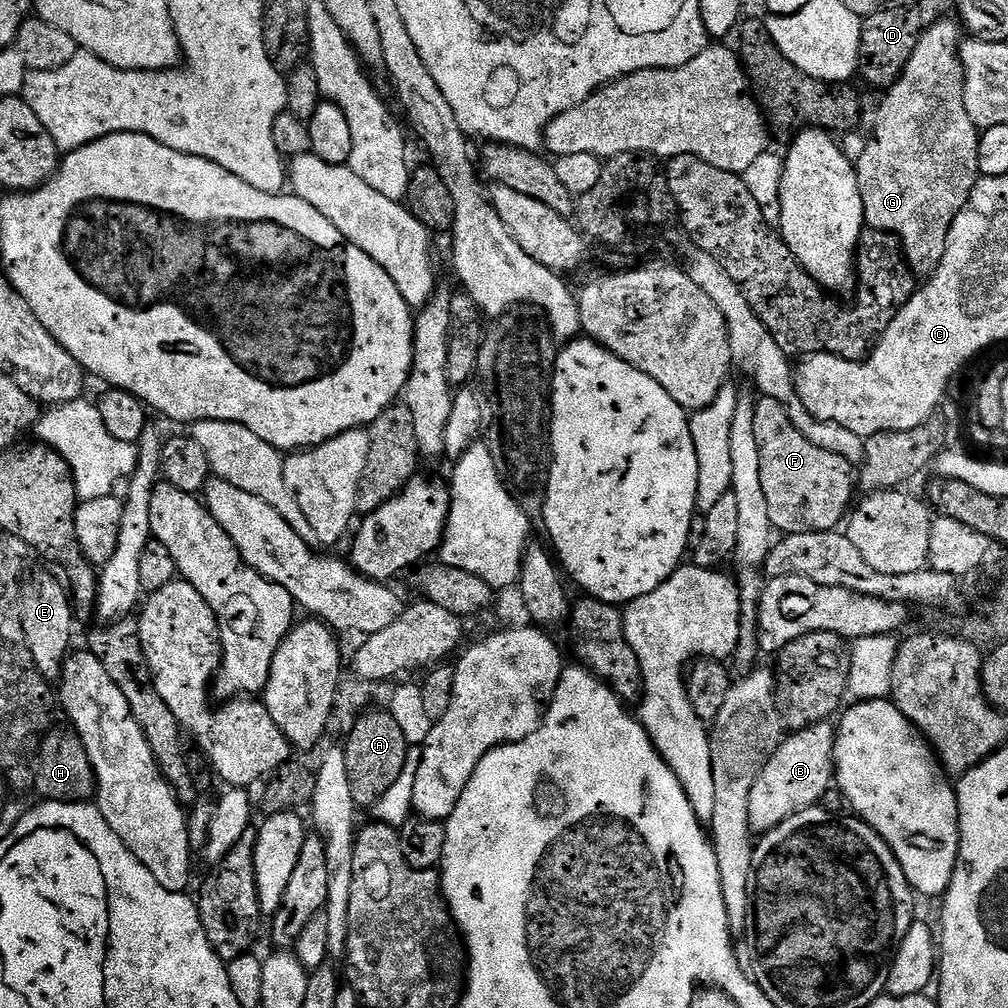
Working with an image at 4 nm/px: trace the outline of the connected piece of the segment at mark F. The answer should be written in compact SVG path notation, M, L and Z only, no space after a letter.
M760 396L756 400L754 430L758 434L760 443L762 490L766 494L766 507L770 510L770 522L773 529L777 533L790 536L837 531L845 523L853 507L852 491L857 491L858 488L858 476L853 464L846 462L846 458L838 454L830 454L830 450L822 450L814 446L814 442L810 442L810 438L802 435L798 426L794 426L794 422L786 418L786 410L782 410L782 406L774 402L774 398Z

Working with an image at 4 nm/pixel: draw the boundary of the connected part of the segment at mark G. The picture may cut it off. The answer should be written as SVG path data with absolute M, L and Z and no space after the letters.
M941 18L938 23L926 30L926 34L922 34L918 46L914 47L913 54L906 62L901 76L883 93L884 101L881 102L880 109L876 112L876 129L872 132L872 141L861 150L860 157L855 157L854 160L858 186L862 194L865 225L869 228L880 228L884 232L892 232L896 235L900 240L900 245L904 247L904 259L907 260L909 268L920 278L930 277L938 270L938 266L942 262L942 254L946 254L946 238L950 238L950 226L954 226L954 218L962 210L962 206L966 206L976 181L982 176L979 170L979 142L982 132L974 122L970 122L970 114L966 110L964 67L960 61L961 43L961 25L952 18Z

